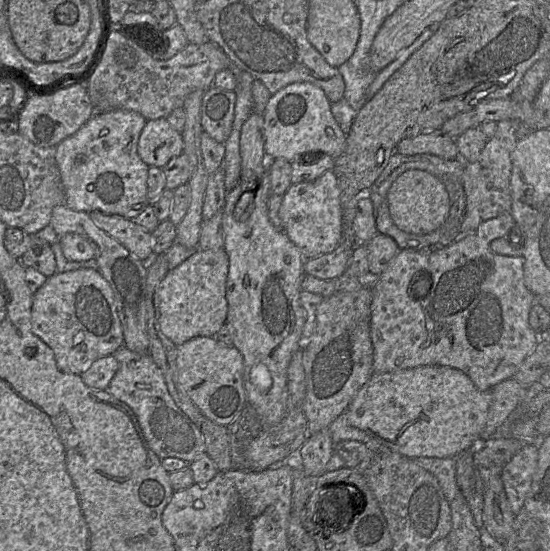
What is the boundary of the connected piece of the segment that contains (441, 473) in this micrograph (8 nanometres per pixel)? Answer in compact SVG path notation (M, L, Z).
M419 457L414 460L437 479L445 499L448 502L452 501L459 492L456 484L455 457Z

